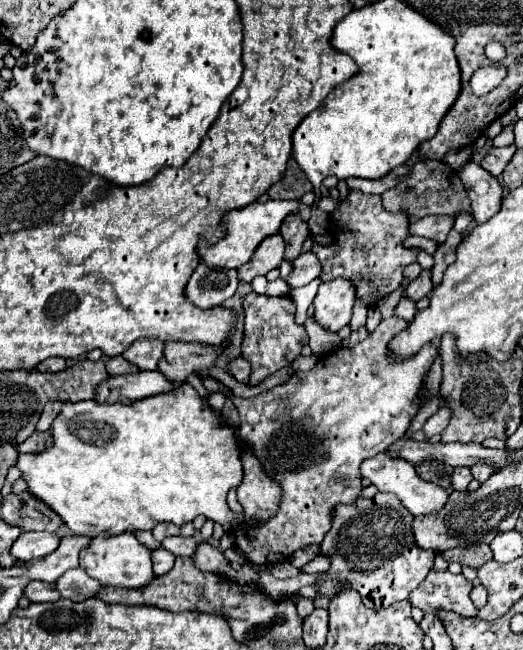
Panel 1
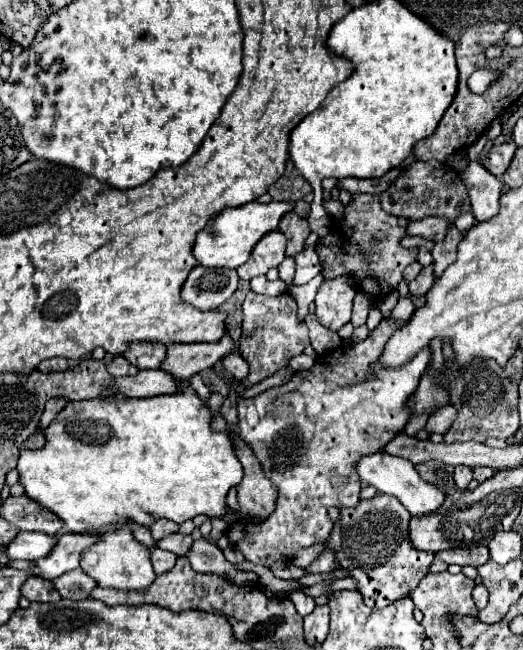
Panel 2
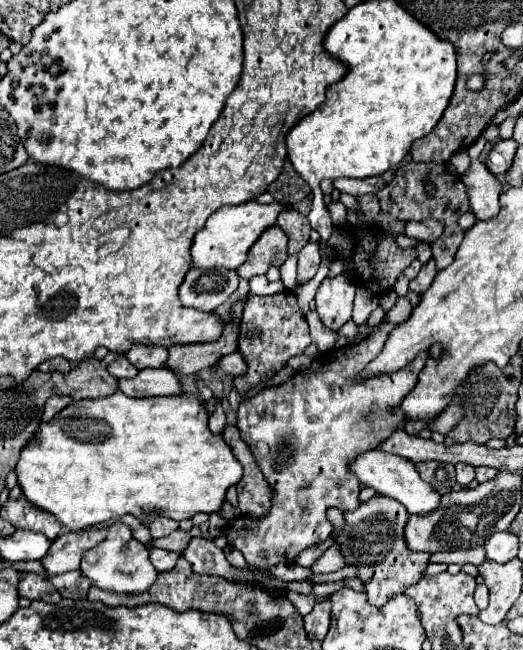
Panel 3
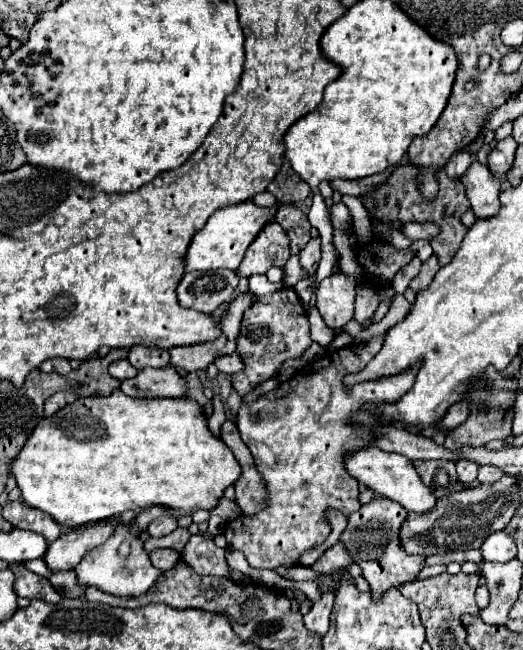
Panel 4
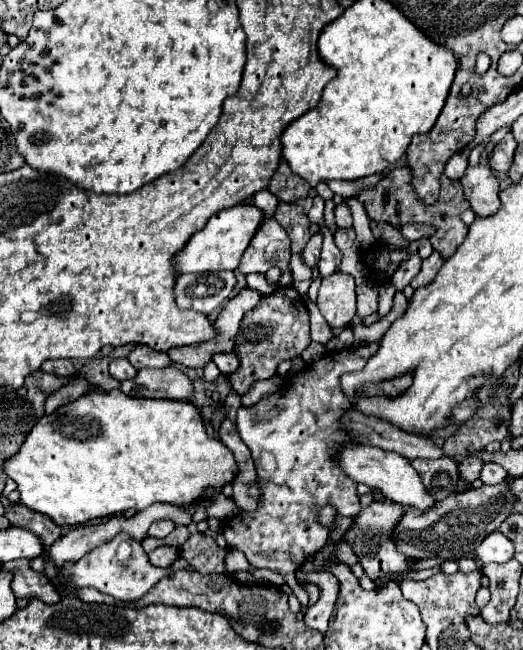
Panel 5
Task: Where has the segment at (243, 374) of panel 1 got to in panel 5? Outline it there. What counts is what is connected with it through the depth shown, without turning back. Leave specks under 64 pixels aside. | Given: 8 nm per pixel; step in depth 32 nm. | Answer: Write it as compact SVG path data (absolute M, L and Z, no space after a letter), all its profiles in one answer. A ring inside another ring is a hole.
M230 352L230 354L216 354L212 356L212 362L218 366L218 370L222 374L230 374L238 368L238 360L236 360L236 354Z

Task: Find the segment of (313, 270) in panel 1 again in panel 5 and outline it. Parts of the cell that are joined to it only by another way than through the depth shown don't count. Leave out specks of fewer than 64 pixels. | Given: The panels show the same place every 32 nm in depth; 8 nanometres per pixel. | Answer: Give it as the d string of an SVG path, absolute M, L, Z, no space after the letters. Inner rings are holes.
M318 230L316 234L312 234L310 242L306 244L306 248L304 248L304 252L302 252L304 262L306 262L310 268L318 264L318 260L320 260L320 248L322 248L322 232Z

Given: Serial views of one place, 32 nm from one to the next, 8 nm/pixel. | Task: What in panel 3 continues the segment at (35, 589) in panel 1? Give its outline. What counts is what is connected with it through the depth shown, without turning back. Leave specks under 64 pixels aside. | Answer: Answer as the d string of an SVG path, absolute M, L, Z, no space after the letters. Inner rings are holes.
M22 570L20 582L18 582L18 594L28 600L44 600L44 602L60 602L60 594L56 588L52 588L50 580L32 572Z

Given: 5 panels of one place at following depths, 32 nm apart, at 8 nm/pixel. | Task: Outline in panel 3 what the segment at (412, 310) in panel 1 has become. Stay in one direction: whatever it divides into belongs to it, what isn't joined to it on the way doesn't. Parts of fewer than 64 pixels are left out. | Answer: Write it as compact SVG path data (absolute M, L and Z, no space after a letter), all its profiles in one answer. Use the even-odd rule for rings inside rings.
M398 296L396 304L388 310L388 314L384 316L382 324L400 324L400 322L404 322L410 316L410 312L412 312L410 302L404 296Z

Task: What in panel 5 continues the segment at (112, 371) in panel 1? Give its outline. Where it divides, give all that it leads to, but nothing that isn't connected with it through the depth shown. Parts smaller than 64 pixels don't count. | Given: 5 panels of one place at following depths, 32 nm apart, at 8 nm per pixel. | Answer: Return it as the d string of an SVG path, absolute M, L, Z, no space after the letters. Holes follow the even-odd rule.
M116 358L110 362L110 374L116 378L116 380L130 380L136 376L136 368L128 362L128 358Z

